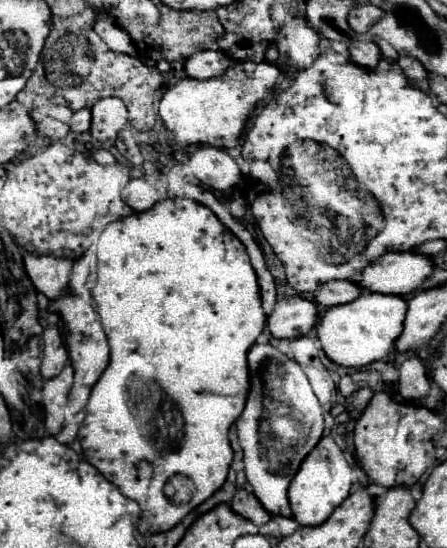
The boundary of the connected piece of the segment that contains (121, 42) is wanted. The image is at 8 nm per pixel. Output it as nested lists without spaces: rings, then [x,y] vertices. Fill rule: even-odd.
[[[98,18],[94,22],[94,30],[96,34],[106,42],[106,46],[114,52],[124,52],[127,55],[136,55],[136,47],[130,36],[118,28],[114,22],[110,22],[108,18]]]

